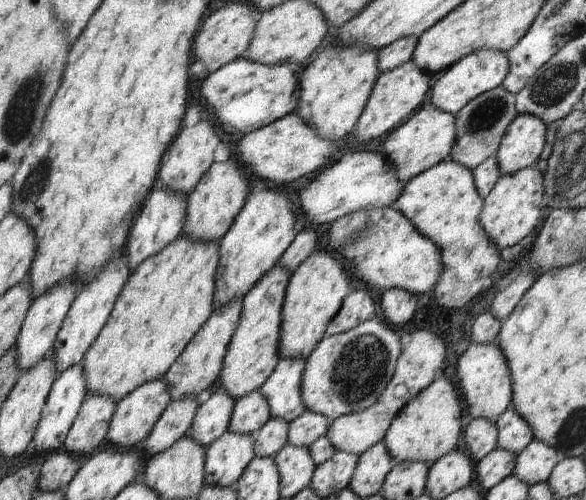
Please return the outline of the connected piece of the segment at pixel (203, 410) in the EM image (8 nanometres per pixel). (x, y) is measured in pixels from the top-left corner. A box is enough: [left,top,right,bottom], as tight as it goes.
[187,388,235,448]

